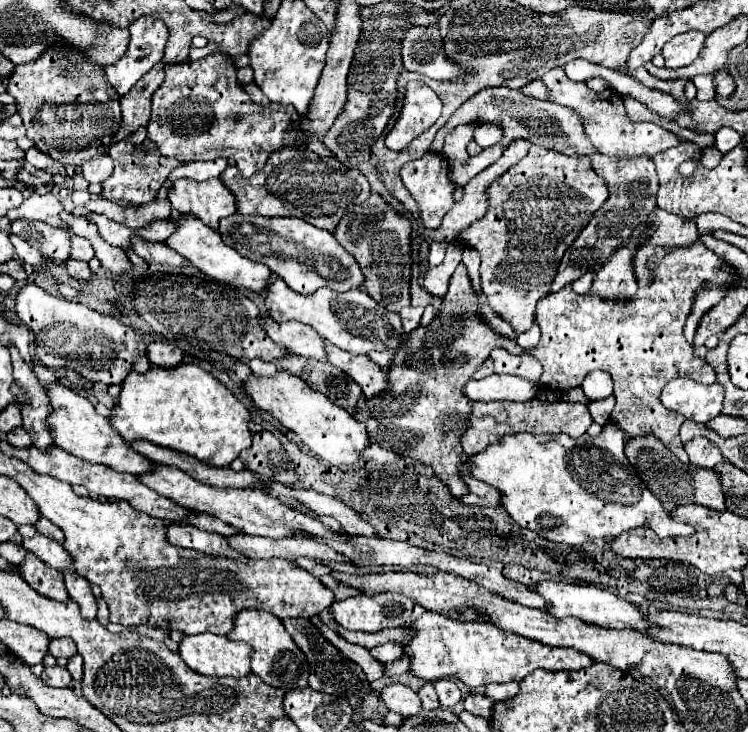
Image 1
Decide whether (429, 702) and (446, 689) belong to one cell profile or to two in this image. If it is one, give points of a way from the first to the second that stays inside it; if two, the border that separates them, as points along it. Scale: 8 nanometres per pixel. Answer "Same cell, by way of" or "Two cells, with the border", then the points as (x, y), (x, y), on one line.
Two cells, with the border (432, 682), (435, 691), (437, 692), (438, 700), (440, 701), (440, 706)

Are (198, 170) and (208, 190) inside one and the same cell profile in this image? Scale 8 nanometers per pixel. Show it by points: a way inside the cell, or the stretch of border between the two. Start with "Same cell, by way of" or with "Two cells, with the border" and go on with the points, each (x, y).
Two cells, with the border (168, 198), (170, 186), (176, 180), (182, 178), (189, 178), (193, 181), (203, 182), (212, 178), (220, 178)

